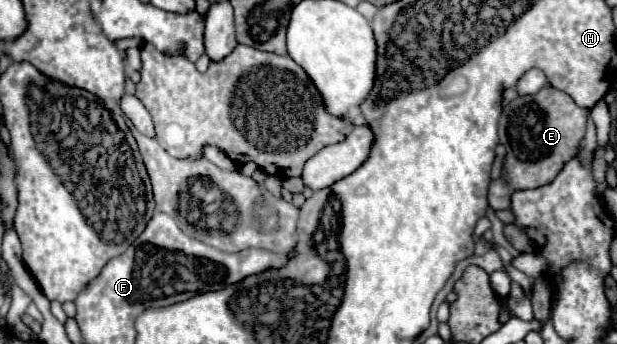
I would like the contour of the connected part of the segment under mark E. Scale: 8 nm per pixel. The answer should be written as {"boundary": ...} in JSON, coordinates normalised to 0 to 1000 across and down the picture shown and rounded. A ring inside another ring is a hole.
{"boundary":[[[880,253],[867,276],[848,276],[828,294],[809,346],[809,410],[822,427],[822,462],[828,480],[818,480],[815,491],[822,515],[796,526],[793,596],[799,608],[825,608],[828,561],[835,549],[890,532],[890,520],[909,497],[912,474],[935,445],[948,398],[948,363],[948,317],[942,317],[919,270],[896,253]]]}

